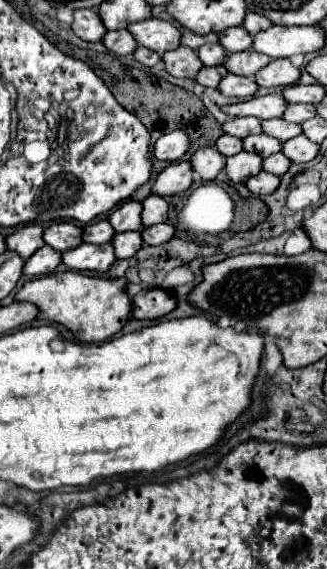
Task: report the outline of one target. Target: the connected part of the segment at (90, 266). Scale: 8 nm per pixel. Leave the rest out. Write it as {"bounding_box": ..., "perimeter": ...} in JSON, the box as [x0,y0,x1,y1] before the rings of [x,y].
{"bounding_box":[62,243,116,273],"perimeter":[[[82,243],[76,249],[64,251],[62,263],[72,271],[106,273],[116,263],[116,255],[114,255],[114,249],[112,249],[112,243],[108,243],[108,245]]]}

